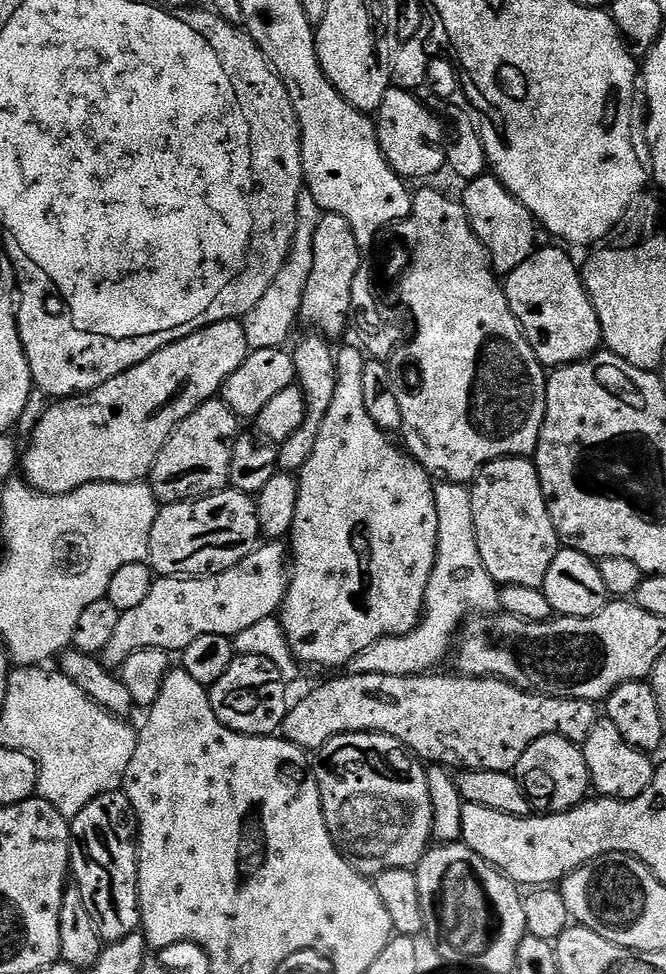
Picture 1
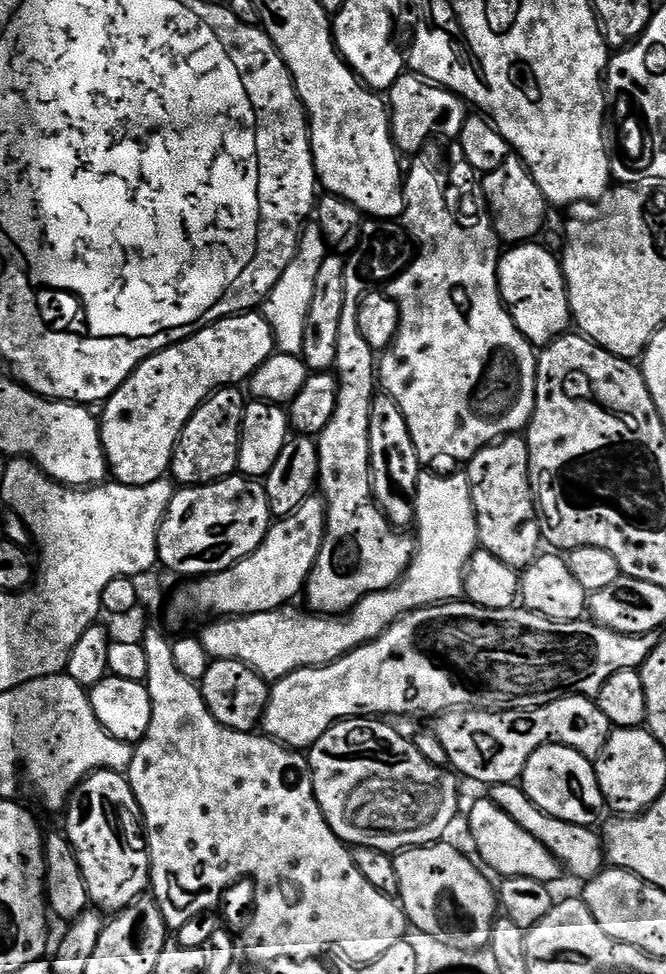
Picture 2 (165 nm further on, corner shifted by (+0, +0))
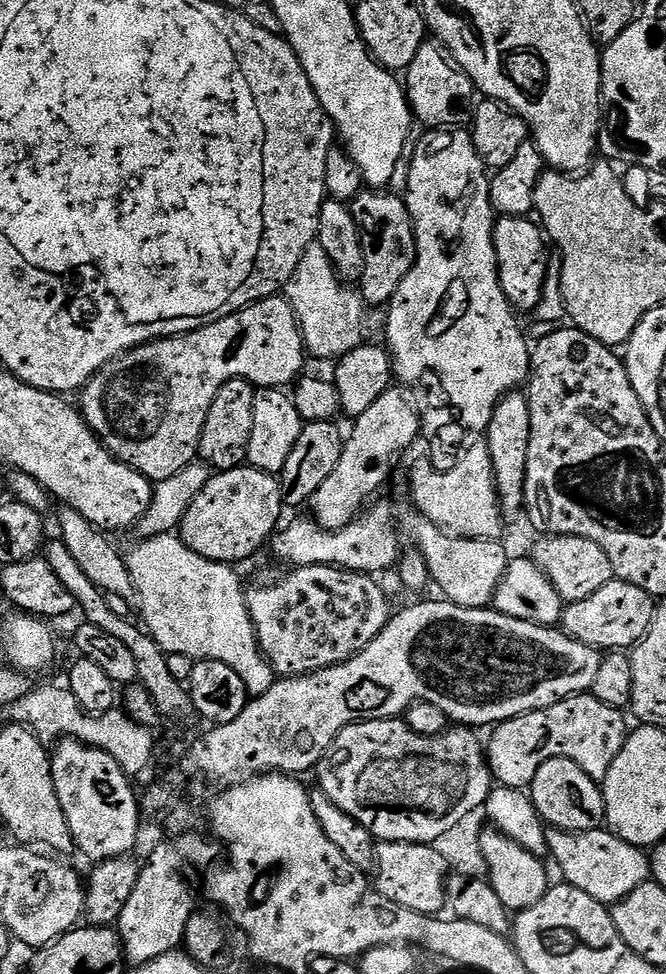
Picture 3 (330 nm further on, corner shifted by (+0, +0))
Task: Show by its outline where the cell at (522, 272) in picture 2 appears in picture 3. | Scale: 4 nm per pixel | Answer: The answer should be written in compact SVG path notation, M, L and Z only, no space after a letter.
M501 215L495 221L492 237L500 264L500 289L517 313L531 313L544 293L544 279L550 275L548 252L544 249L546 236L541 225L532 218Z

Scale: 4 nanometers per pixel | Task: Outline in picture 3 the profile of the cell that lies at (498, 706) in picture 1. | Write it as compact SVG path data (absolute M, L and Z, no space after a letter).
M581 694L567 696L549 708L503 720L491 729L492 737L486 740L493 781L505 788L527 789L540 767L554 758L566 758L586 770L590 779L604 781L630 731L624 715L619 708L606 706L606 702L598 702L590 694Z

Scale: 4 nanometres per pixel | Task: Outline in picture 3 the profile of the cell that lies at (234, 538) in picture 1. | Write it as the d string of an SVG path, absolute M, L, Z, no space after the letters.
M251 466L231 468L209 475L206 486L202 486L202 494L190 502L178 535L194 554L219 564L235 565L236 560L250 559L263 544L265 547L271 541L277 531L280 508L280 481L273 473Z

